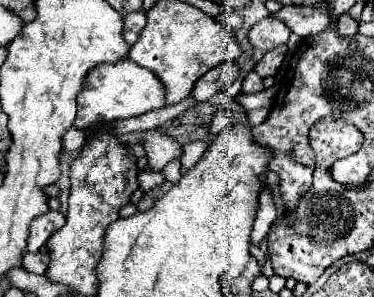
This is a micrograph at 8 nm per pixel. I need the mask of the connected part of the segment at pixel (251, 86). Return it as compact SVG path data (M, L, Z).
M249 72L247 76L245 76L245 80L243 80L243 90L245 92L253 92L257 88L257 92L261 92L263 90L263 80L261 80L261 76L257 76L255 72Z

